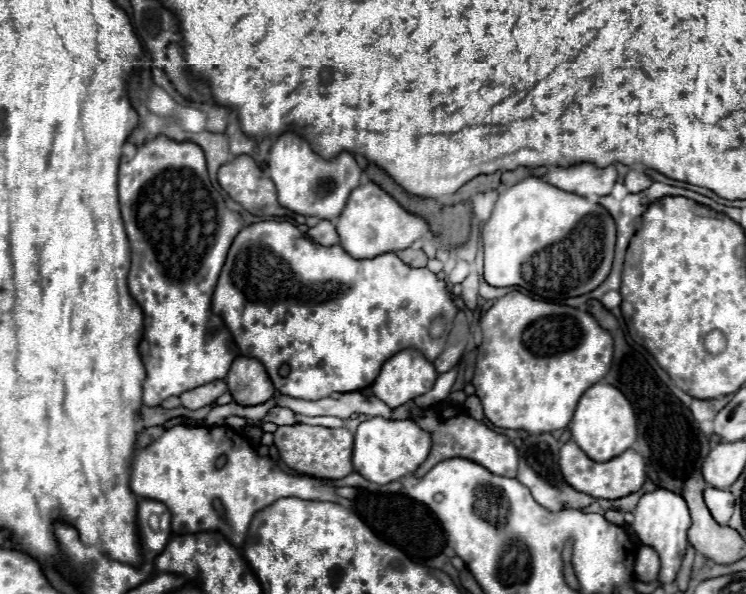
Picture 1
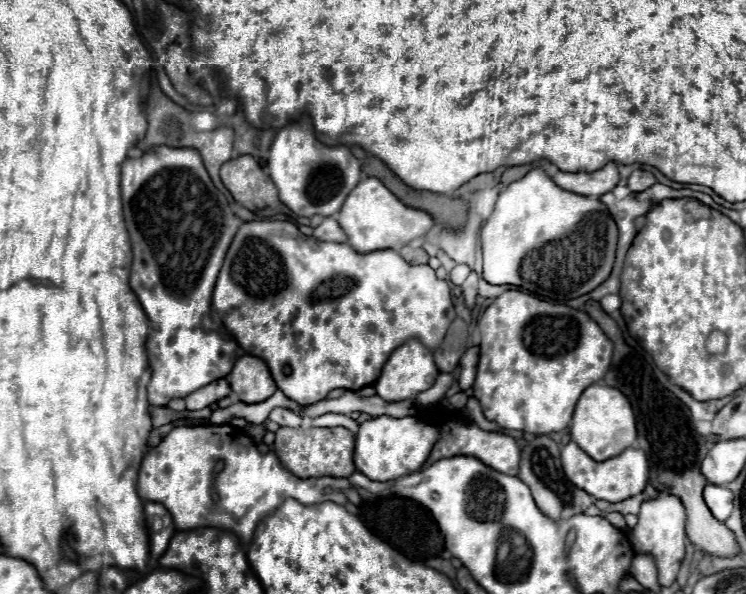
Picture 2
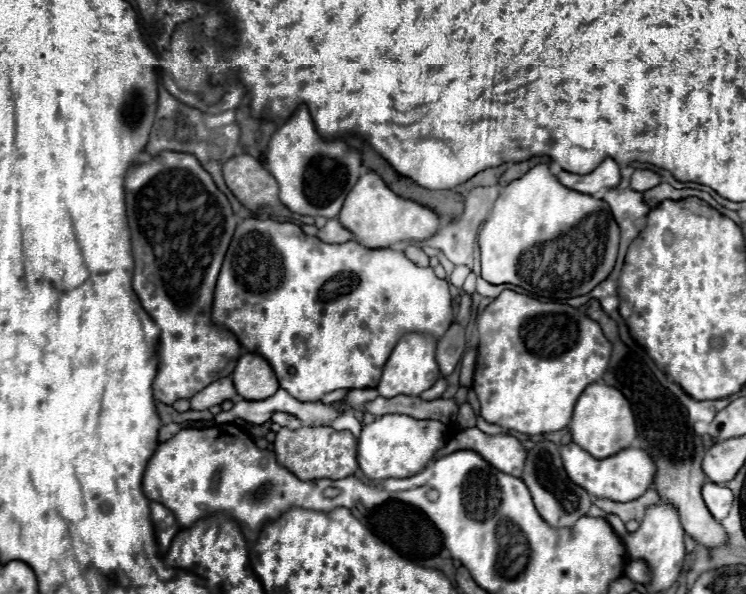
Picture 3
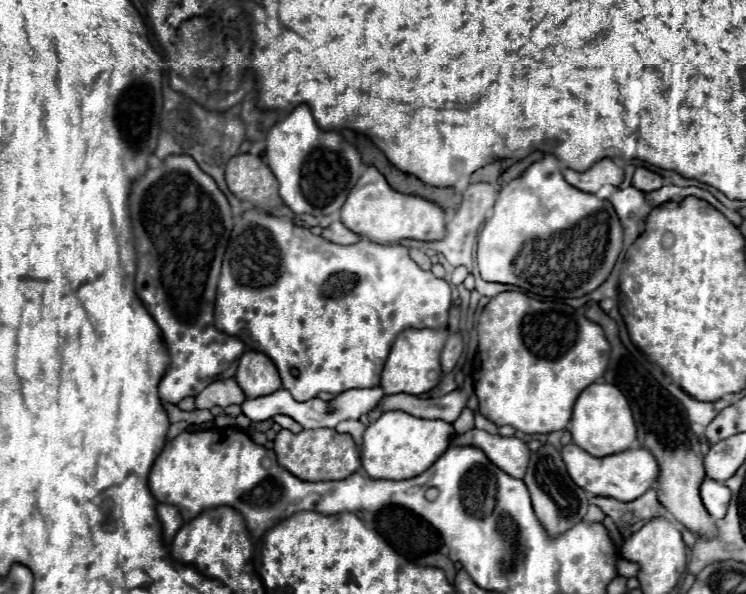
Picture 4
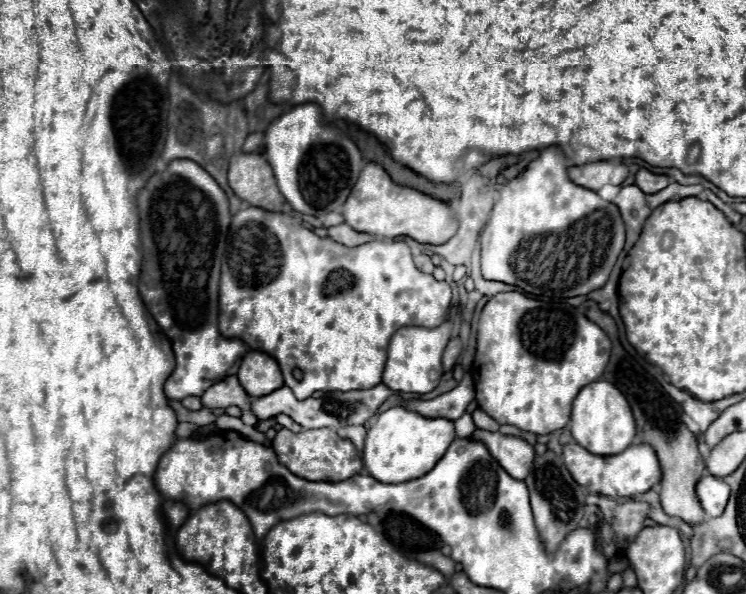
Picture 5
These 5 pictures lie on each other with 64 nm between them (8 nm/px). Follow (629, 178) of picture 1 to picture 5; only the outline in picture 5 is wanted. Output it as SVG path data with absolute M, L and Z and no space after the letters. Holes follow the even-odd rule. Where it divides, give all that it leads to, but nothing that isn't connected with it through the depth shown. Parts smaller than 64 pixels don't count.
M644 168L636 172L636 186L638 186L642 192L646 192L646 194L654 194L654 192L658 192L658 190L666 188L668 184L670 184L668 176L652 174L652 172L644 170Z

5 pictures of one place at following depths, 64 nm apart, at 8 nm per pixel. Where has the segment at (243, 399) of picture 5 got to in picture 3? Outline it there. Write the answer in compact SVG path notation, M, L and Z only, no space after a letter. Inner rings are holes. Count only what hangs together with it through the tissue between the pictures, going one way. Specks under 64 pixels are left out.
M220 378L216 382L212 382L210 386L206 386L204 390L200 390L198 394L194 394L190 398L190 408L192 410L206 410L210 406L222 404L224 400L230 400L236 396L234 384L230 378Z

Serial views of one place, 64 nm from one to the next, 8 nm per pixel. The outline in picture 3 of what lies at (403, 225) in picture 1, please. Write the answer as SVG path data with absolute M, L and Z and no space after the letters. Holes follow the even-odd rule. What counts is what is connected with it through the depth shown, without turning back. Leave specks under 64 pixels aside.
M364 174L344 200L338 214L340 224L352 232L354 242L366 248L390 248L404 240L426 240L436 234L440 218L426 206L396 196L378 174Z

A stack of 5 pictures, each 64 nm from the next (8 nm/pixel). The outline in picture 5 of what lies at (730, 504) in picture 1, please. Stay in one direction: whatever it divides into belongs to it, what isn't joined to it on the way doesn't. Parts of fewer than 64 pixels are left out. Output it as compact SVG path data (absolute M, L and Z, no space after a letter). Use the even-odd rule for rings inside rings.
M706 474L696 484L696 494L698 494L698 500L700 500L706 516L716 518L716 516L722 516L722 512L726 508L726 502L730 496L730 486L724 480L718 480L718 478Z

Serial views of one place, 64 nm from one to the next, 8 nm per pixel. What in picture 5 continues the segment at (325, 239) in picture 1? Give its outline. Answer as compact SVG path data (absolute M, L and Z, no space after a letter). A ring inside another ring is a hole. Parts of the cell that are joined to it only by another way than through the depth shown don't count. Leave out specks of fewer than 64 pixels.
M338 224L338 226L330 226L328 228L328 238L332 238L334 242L340 242L344 246L360 246L360 244L366 244L366 242L372 242L374 236L366 236L362 232L354 232L348 224Z

